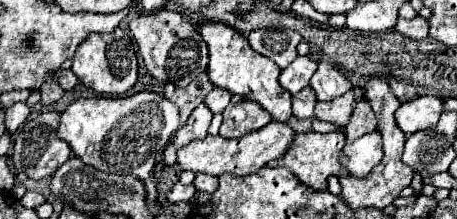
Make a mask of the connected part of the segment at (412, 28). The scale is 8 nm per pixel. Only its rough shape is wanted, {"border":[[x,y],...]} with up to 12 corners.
{"border":[[422,16],[398,18],[396,30],[408,38],[422,40],[430,22]]}

